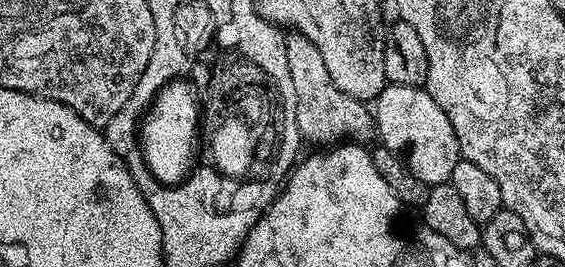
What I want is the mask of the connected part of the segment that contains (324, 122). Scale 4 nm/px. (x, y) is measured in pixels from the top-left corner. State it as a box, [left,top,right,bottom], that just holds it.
[285,31,374,145]

